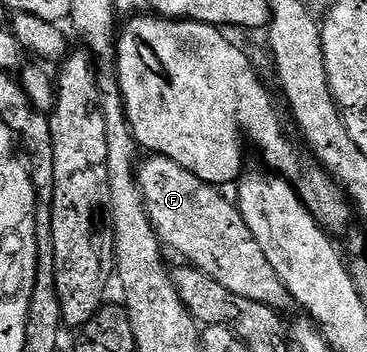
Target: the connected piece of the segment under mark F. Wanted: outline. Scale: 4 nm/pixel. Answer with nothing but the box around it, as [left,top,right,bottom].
[136,156,291,312]

